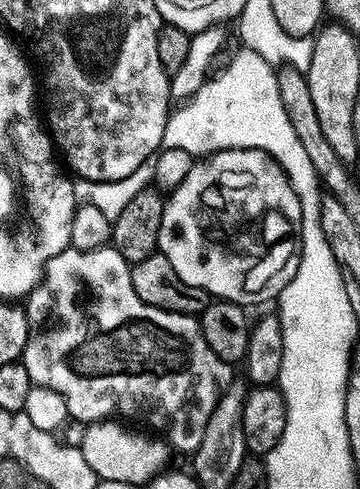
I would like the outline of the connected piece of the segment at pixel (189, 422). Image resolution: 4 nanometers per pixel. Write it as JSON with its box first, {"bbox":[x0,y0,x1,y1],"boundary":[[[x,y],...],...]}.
{"bbox":[22,247,233,455],"boundary":[[[69,247],[54,255],[46,263],[44,275],[41,277],[39,285],[26,298],[26,312],[28,314],[28,338],[26,339],[22,362],[26,371],[29,372],[31,384],[57,392],[65,400],[68,416],[72,421],[91,423],[119,417],[141,417],[146,424],[153,425],[156,428],[153,430],[157,434],[166,438],[169,446],[175,452],[177,449],[178,452],[185,453],[185,455],[195,453],[198,443],[202,443],[202,431],[206,431],[206,423],[210,423],[210,415],[214,411],[218,399],[233,380],[233,366],[229,364],[225,369],[214,369],[214,367],[198,369],[198,365],[194,365],[194,369],[192,369],[192,363],[196,361],[196,357],[200,353],[209,353],[212,350],[210,343],[206,343],[206,339],[202,335],[199,320],[187,313],[173,313],[170,309],[159,309],[142,299],[138,299],[138,291],[134,291],[130,263],[126,259],[122,259],[122,255],[115,247],[103,247],[94,250],[80,250]]]}

